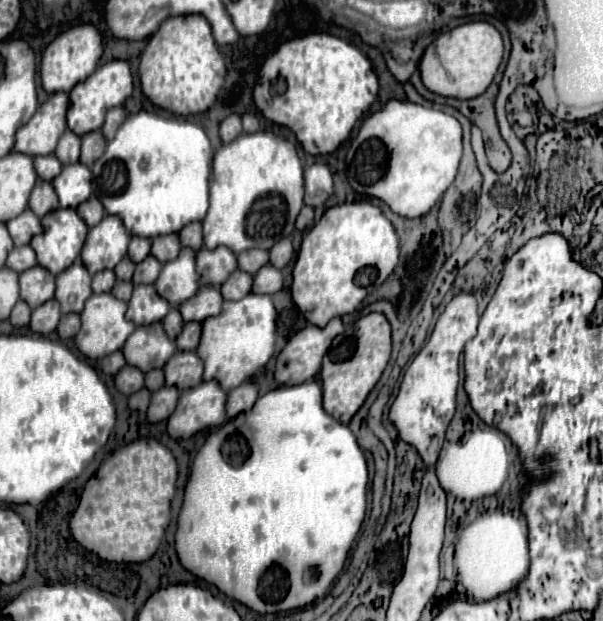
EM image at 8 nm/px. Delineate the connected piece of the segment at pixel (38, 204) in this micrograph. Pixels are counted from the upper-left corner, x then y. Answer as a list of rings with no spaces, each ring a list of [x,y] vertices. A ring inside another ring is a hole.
[[[38,181],[36,187],[34,187],[34,191],[32,191],[32,195],[30,195],[30,203],[28,205],[30,205],[30,209],[38,217],[42,217],[42,215],[58,209],[60,205],[58,205],[58,197],[54,193],[52,183],[50,181]]]

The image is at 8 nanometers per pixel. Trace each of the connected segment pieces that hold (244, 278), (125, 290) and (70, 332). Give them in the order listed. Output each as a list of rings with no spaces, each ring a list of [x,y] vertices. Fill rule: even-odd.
[[[236,269],[220,287],[220,293],[224,299],[242,299],[242,295],[248,295],[252,289],[252,275],[246,271]]]
[[[120,281],[120,283],[116,283],[114,289],[112,289],[112,295],[118,297],[118,299],[122,299],[122,301],[128,301],[130,295],[132,295],[132,283],[130,283],[130,281]]]
[[[62,315],[56,331],[60,339],[70,339],[78,333],[78,327],[80,327],[80,315]]]

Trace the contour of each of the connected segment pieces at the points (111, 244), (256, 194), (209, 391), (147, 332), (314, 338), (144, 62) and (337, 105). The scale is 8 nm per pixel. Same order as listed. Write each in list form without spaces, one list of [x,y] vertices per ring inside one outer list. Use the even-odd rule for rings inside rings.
[[[106,215],[102,223],[88,231],[80,259],[92,275],[104,269],[114,269],[126,255],[128,243],[130,233],[122,227],[122,221],[116,215]]]
[[[256,131],[238,135],[238,139],[222,145],[214,155],[212,181],[210,181],[210,207],[206,219],[202,219],[204,247],[214,249],[218,245],[224,245],[236,255],[254,247],[270,249],[274,243],[282,241],[294,231],[294,221],[304,205],[302,199],[304,199],[304,175],[296,145],[274,131]]]
[[[204,381],[194,389],[182,391],[178,407],[168,419],[168,435],[174,439],[190,439],[202,429],[224,425],[228,421],[224,403],[226,393],[214,381]]]
[[[160,321],[136,327],[122,347],[126,363],[138,367],[142,373],[164,367],[164,363],[170,359],[170,355],[174,355],[174,351],[176,345],[164,333]]]
[[[334,317],[326,327],[308,325],[298,331],[276,359],[274,377],[280,385],[298,385],[312,379],[322,365],[322,357],[334,337],[344,331],[342,319]]]
[[[202,15],[166,19],[140,57],[140,83],[144,95],[158,107],[176,115],[194,115],[210,109],[224,83],[224,59],[214,43],[210,25]]]
[[[312,33],[306,37],[290,39],[284,45],[280,45],[278,51],[270,55],[262,65],[260,79],[254,87],[254,103],[260,109],[260,113],[268,121],[292,129],[302,149],[310,155],[324,155],[336,151],[340,143],[350,135],[352,127],[362,117],[362,113],[372,105],[376,95],[378,77],[368,57],[348,41],[328,33]]]

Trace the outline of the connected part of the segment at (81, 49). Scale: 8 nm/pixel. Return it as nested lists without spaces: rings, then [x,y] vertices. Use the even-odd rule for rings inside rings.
[[[78,25],[60,33],[42,53],[42,63],[40,63],[42,87],[48,93],[58,93],[58,91],[68,93],[76,83],[94,73],[100,57],[102,57],[102,37],[94,25]]]

